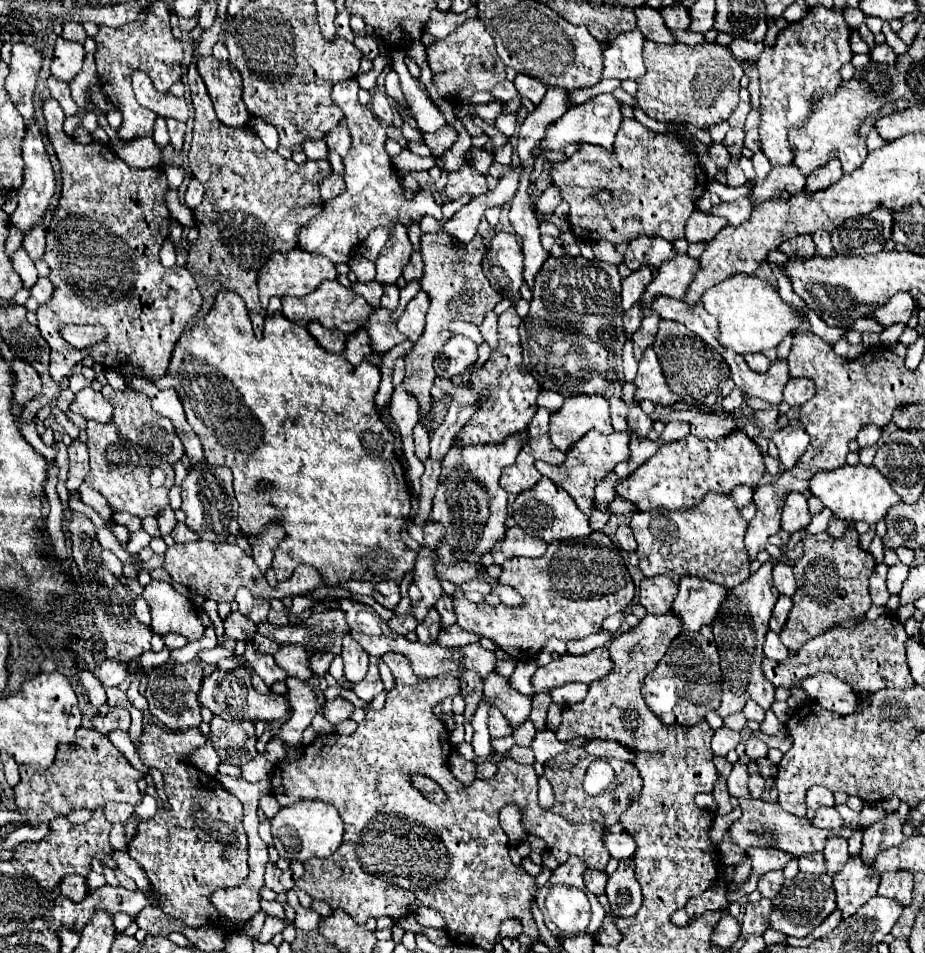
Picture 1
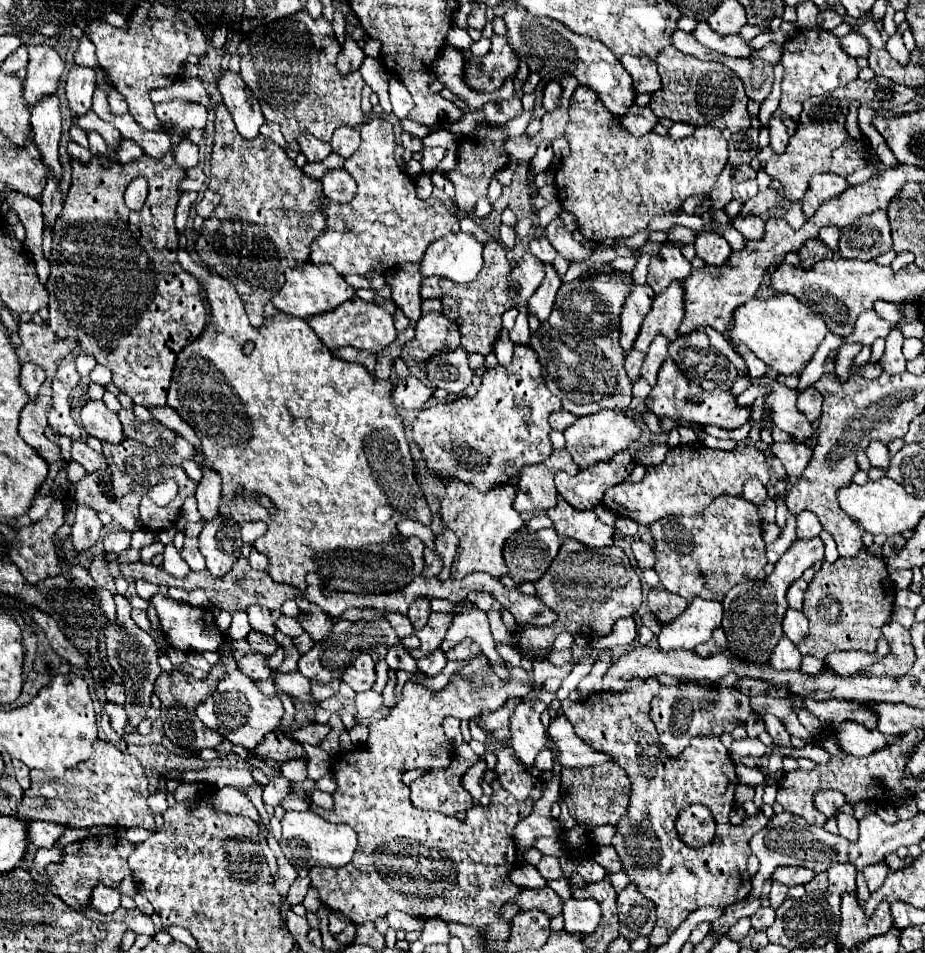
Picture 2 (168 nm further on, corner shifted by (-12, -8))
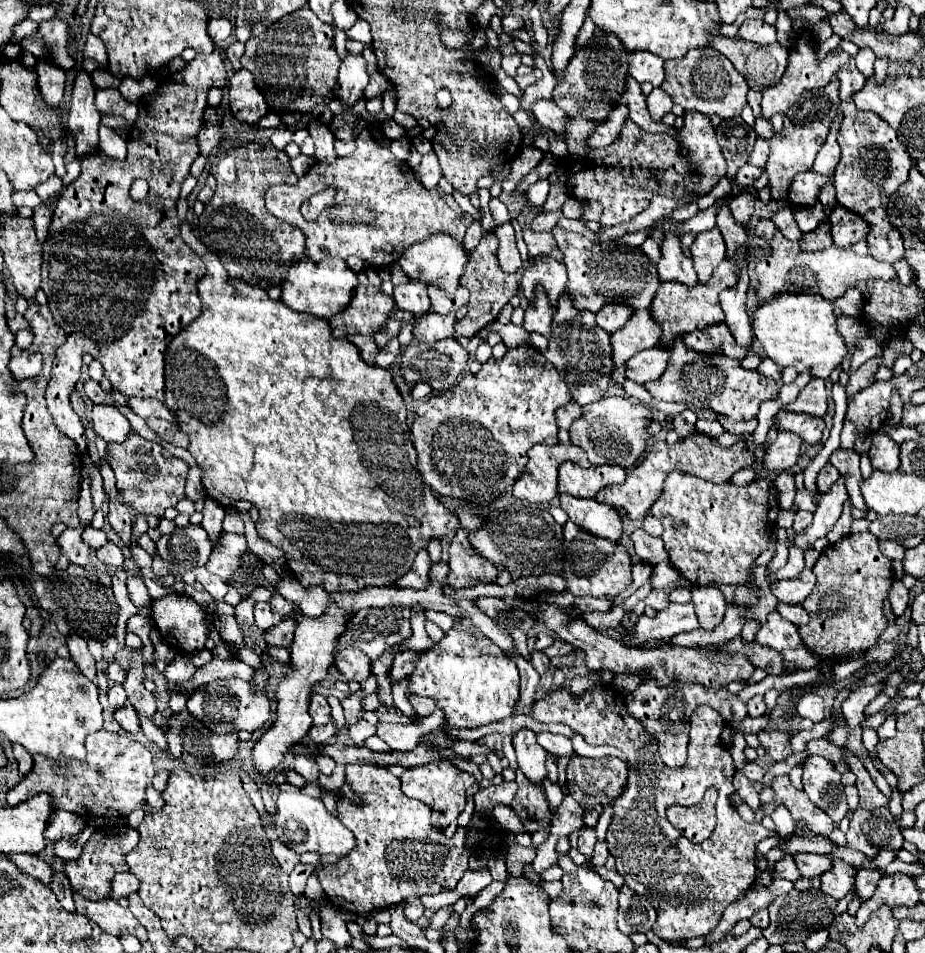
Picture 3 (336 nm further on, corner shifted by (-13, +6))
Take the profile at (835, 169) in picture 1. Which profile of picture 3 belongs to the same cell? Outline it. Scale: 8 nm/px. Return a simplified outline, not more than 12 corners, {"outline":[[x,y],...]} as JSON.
{"outline":[[813,172],[793,178],[787,200],[809,208],[817,202],[819,186]]}

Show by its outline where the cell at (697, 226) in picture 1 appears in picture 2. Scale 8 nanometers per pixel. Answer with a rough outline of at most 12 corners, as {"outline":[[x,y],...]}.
{"outline":[[712,230],[700,232],[696,256],[714,266],[732,254],[730,244]]}

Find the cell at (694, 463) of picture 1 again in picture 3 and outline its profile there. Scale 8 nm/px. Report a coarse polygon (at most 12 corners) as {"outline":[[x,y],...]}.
{"outline":[[695,432],[655,442],[621,486],[595,500],[643,520],[669,472],[725,484],[755,462]]}

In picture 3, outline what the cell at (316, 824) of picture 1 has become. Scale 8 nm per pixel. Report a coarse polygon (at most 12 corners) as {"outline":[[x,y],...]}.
{"outline":[[277,798],[275,832],[293,852],[347,856],[355,836],[319,798]]}

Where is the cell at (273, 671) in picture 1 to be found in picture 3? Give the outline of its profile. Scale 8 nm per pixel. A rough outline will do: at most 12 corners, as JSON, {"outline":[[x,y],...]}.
{"outline":[[311,696],[309,714],[313,726],[331,720],[331,708],[325,696]]}

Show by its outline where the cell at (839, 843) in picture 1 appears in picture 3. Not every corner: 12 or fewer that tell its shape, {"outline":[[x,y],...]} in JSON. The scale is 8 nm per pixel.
{"outline":[[833,858],[821,892],[841,900],[855,884],[853,868]]}

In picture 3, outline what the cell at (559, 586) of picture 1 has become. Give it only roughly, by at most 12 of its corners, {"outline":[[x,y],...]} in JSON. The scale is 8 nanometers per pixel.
{"outline":[[563,526],[567,590],[609,596],[631,584],[625,546]]}

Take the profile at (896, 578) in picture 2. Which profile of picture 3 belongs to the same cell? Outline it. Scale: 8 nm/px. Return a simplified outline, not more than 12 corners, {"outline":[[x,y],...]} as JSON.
{"outline":[[881,540],[879,548],[891,560],[903,560],[905,548],[893,540]]}

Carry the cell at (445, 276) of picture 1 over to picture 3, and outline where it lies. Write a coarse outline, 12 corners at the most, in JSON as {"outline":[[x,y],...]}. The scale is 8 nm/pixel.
{"outline":[[495,234],[469,256],[459,284],[471,292],[457,336],[475,336],[519,292],[495,260]]}

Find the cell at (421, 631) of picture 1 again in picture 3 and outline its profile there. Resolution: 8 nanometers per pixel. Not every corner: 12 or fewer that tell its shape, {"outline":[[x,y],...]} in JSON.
{"outline":[[419,652],[397,654],[391,680],[401,682],[413,672]]}

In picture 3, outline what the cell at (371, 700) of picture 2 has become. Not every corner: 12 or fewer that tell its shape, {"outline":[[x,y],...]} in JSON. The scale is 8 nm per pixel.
{"outline":[[361,692],[341,700],[345,720],[355,722],[361,712]]}

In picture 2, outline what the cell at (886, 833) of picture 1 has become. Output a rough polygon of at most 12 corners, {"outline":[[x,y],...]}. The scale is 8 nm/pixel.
{"outline":[[884,860],[864,868],[870,892],[880,888],[890,868]]}

